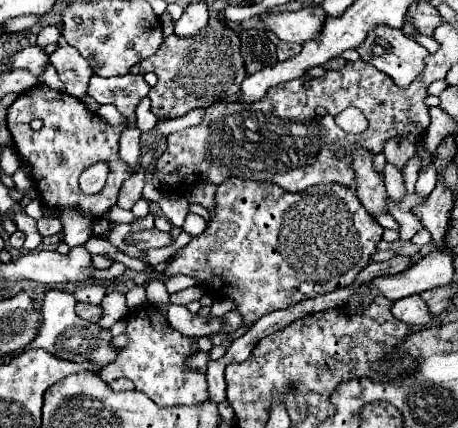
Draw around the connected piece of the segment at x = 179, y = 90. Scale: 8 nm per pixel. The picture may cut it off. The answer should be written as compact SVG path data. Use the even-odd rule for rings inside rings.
M209 18L209 26L195 34L195 38L175 38L175 34L165 38L161 50L145 60L155 62L155 74L159 78L155 88L149 92L151 112L159 120L171 120L181 118L195 108L207 108L209 104L233 96L247 76L239 48L239 34L219 18Z

